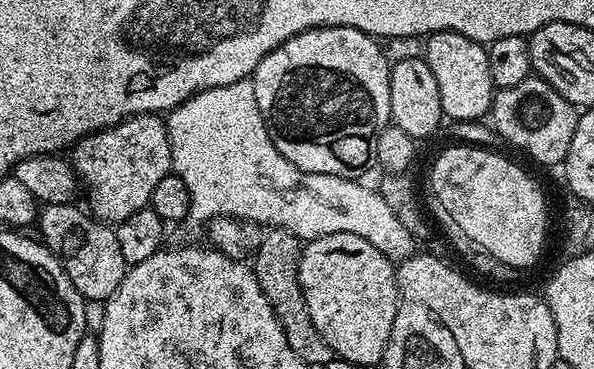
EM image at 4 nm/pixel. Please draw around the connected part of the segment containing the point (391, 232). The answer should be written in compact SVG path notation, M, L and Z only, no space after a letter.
M250 79L196 92L184 104L172 108L165 123L171 139L171 167L174 175L179 176L189 190L189 216L200 226L217 216L231 216L235 220L251 220L260 226L278 226L292 232L303 242L338 232L357 234L357 238L365 238L365 242L377 246L377 250L381 250L381 254L393 262L402 262L416 251L415 237L401 226L401 218L393 214L393 206L389 206L389 202L385 202L385 198L374 187L366 188L359 184L363 182L346 176L302 172L282 156L267 132L267 124L257 106L255 86Z

